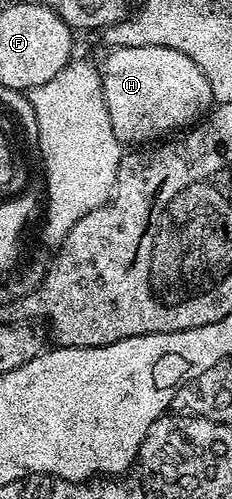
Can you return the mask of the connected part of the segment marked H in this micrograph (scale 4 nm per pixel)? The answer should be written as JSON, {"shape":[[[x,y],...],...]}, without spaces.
{"shape":[[[119,46],[108,52],[110,54],[106,56],[105,63],[100,63],[99,66],[101,91],[105,97],[107,112],[111,116],[111,128],[122,144],[129,144],[129,142],[149,144],[162,136],[172,135],[196,123],[214,105],[211,84],[207,84],[207,76],[199,72],[191,56],[183,56],[181,52],[175,52],[175,48],[162,46],[144,46],[143,48]]]}

